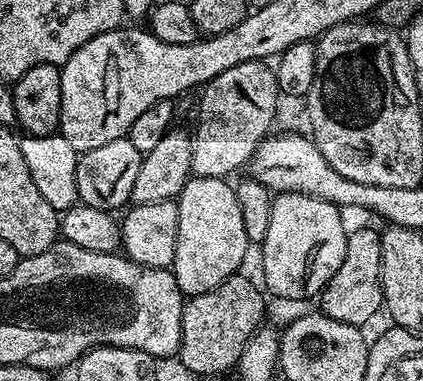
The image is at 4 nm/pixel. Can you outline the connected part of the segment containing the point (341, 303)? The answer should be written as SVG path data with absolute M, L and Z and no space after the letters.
M368 226L362 227L361 230L353 229L349 233L346 240L346 256L342 256L342 265L339 266L338 272L334 272L334 276L330 276L330 280L318 295L319 309L326 316L342 320L342 324L364 328L376 313L381 313L384 293L380 279L382 268L380 236L379 229L371 230Z

